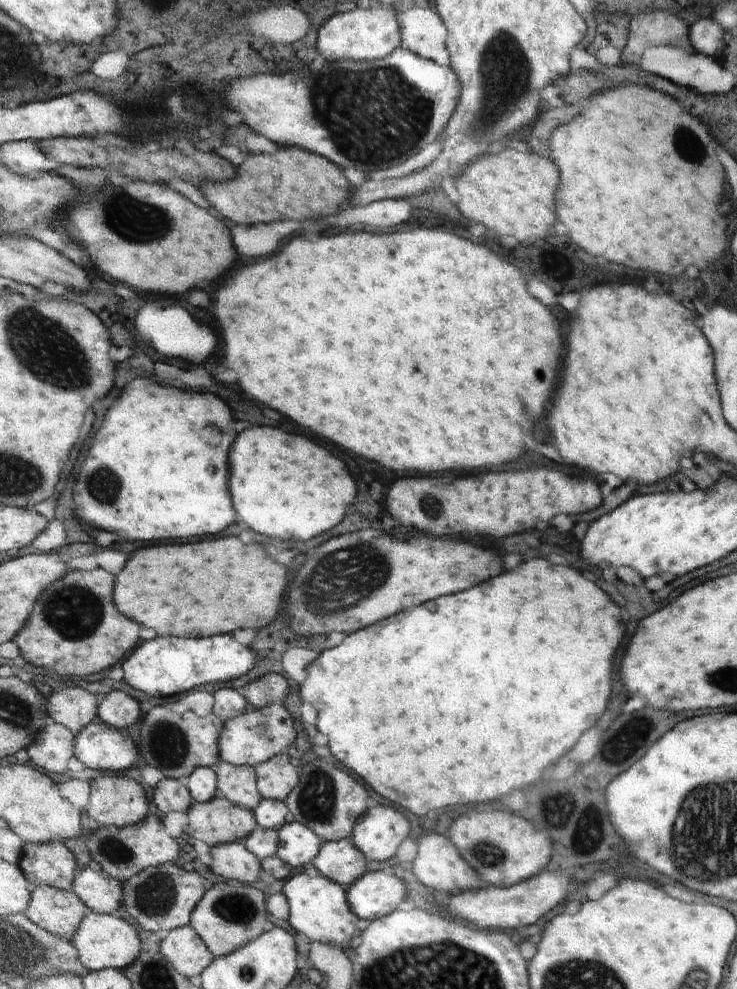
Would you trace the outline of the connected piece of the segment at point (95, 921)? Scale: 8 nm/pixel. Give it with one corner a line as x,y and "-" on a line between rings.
88,911
82,924
76,929
75,936
70,940
72,946
79,953
79,961
85,972
102,969
125,971
135,964
138,958
141,942
138,933
126,920
116,918
110,914
98,914
96,911

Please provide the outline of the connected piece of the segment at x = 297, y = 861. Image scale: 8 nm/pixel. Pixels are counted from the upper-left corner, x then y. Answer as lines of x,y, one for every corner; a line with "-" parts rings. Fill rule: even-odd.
284,823
278,830
278,850
276,855
292,868
312,864
320,852
323,841
306,826

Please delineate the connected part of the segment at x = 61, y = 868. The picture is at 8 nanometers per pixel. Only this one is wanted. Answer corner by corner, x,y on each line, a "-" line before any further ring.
61,839
28,842
17,865
31,886
48,885
62,890
70,890
79,870
72,852

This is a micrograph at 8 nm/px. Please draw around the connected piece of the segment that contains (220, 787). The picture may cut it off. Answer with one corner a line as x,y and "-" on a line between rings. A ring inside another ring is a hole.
220,762
215,773
218,795
232,804
253,811
263,799
257,789
255,767
234,766
227,762

